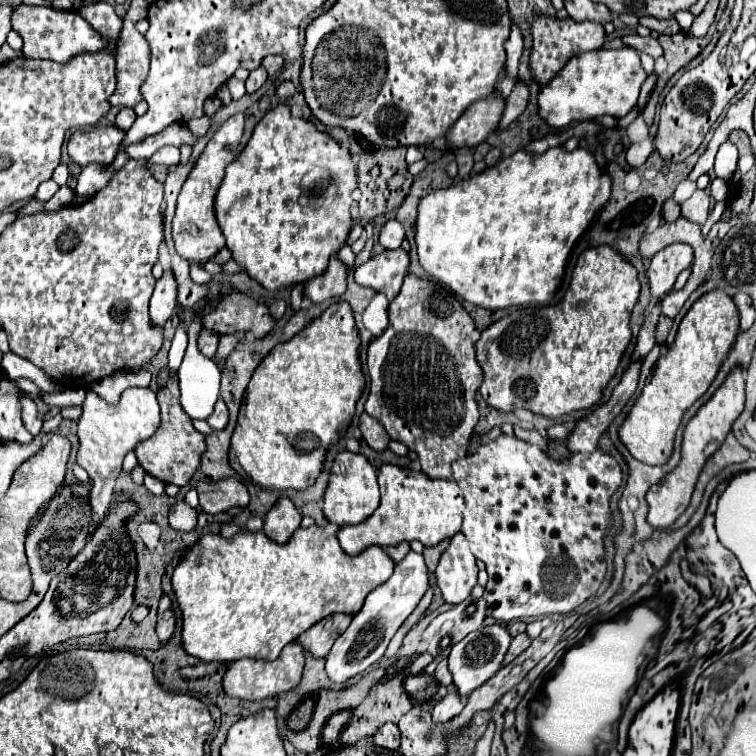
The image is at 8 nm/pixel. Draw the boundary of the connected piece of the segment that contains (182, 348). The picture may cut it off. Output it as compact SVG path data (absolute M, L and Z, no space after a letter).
M182 326L176 329L173 345L168 355L168 367L177 373L186 351L187 334Z

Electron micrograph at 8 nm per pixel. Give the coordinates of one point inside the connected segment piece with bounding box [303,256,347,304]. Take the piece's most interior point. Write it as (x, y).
(332, 283)

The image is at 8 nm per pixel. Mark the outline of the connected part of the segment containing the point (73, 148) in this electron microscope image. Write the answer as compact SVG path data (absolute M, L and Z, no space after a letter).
M93 126L85 132L75 132L67 144L71 160L79 166L91 162L109 164L117 156L117 146L125 138L125 132L117 126Z

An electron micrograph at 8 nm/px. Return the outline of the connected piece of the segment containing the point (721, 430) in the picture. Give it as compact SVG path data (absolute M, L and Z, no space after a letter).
M733 370L733 374L723 382L723 386L713 394L713 398L707 404L703 404L699 408L699 412L685 426L681 462L679 462L677 470L669 472L661 482L657 482L649 488L647 520L653 528L665 530L665 528L673 526L673 522L685 512L685 508L689 506L689 500L691 500L691 494L693 494L693 488L695 488L695 482L699 478L701 468L705 466L707 458L713 456L715 450L723 444L733 422L741 414L743 404L745 404L745 370Z

